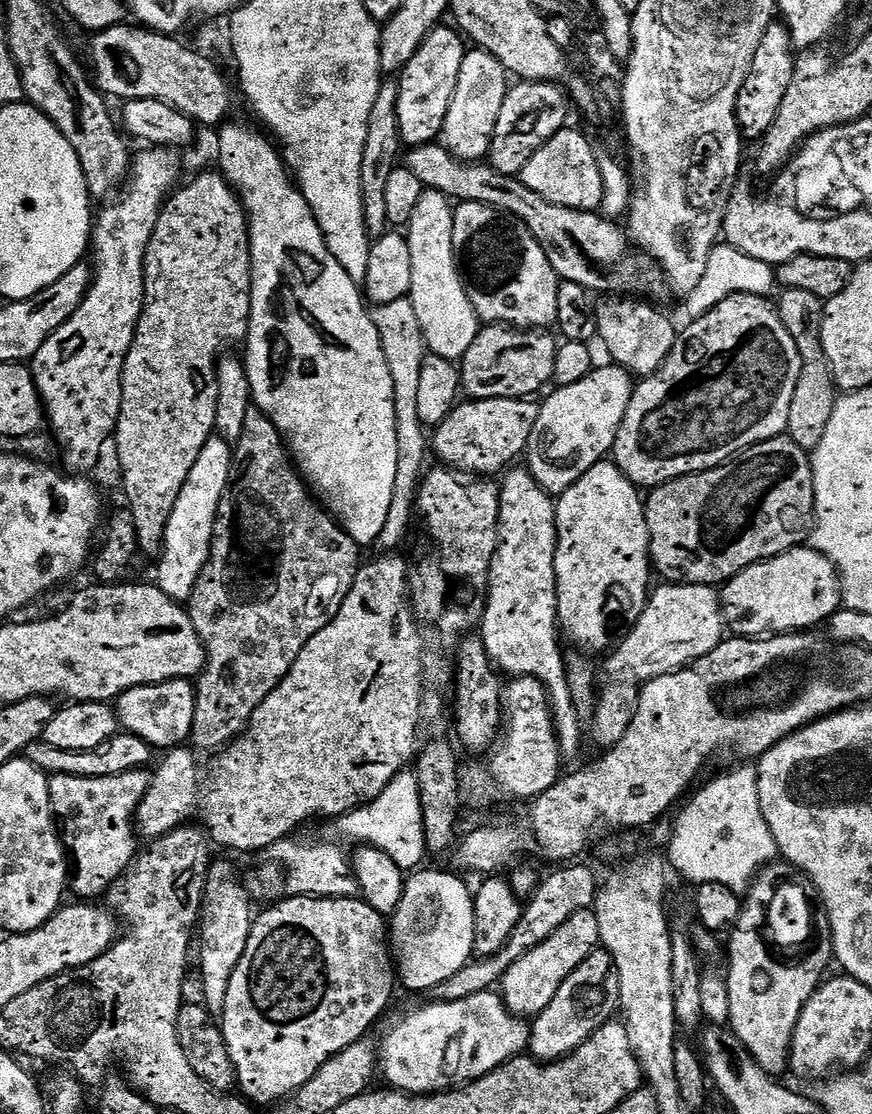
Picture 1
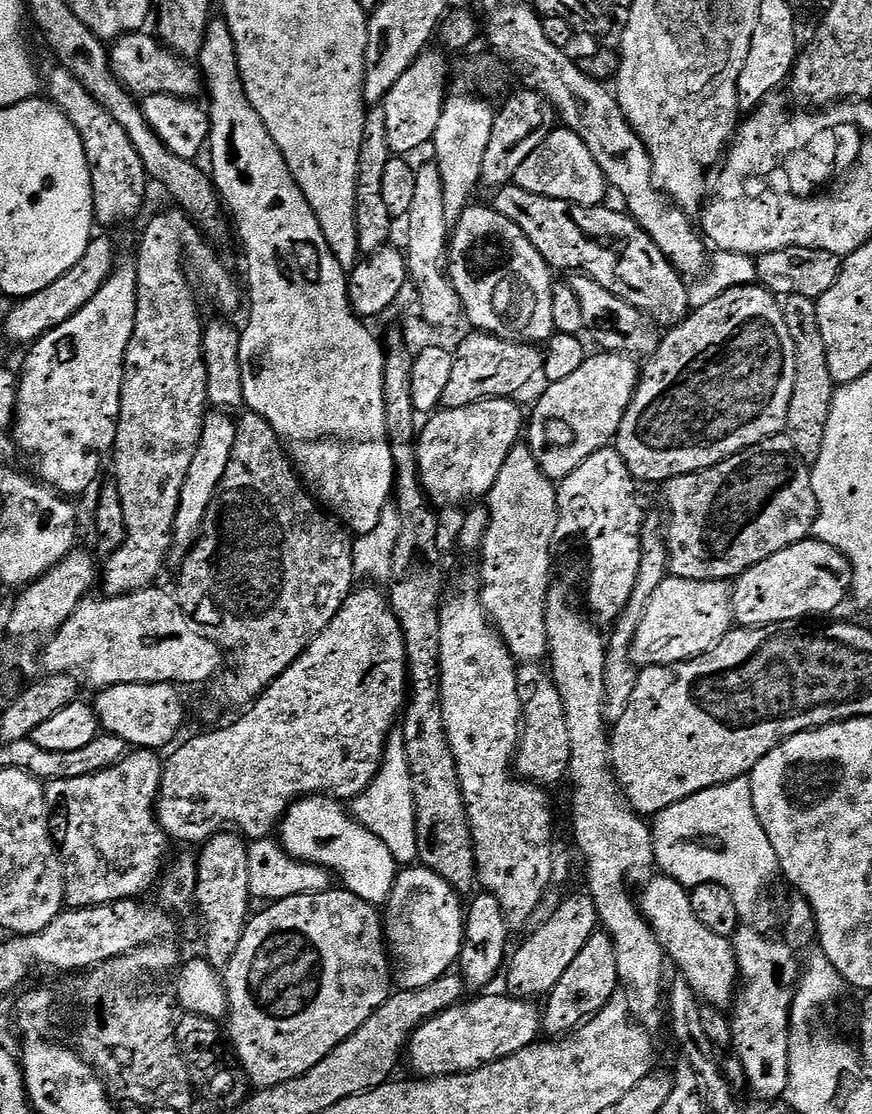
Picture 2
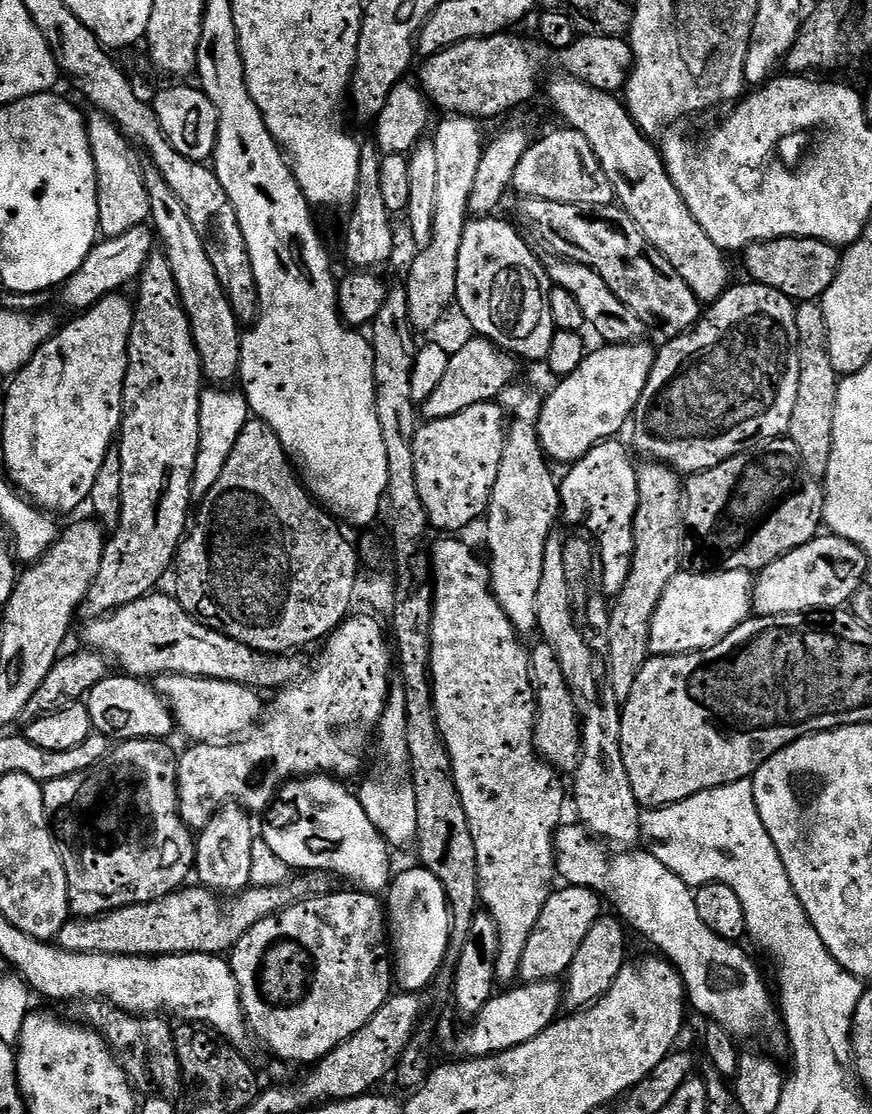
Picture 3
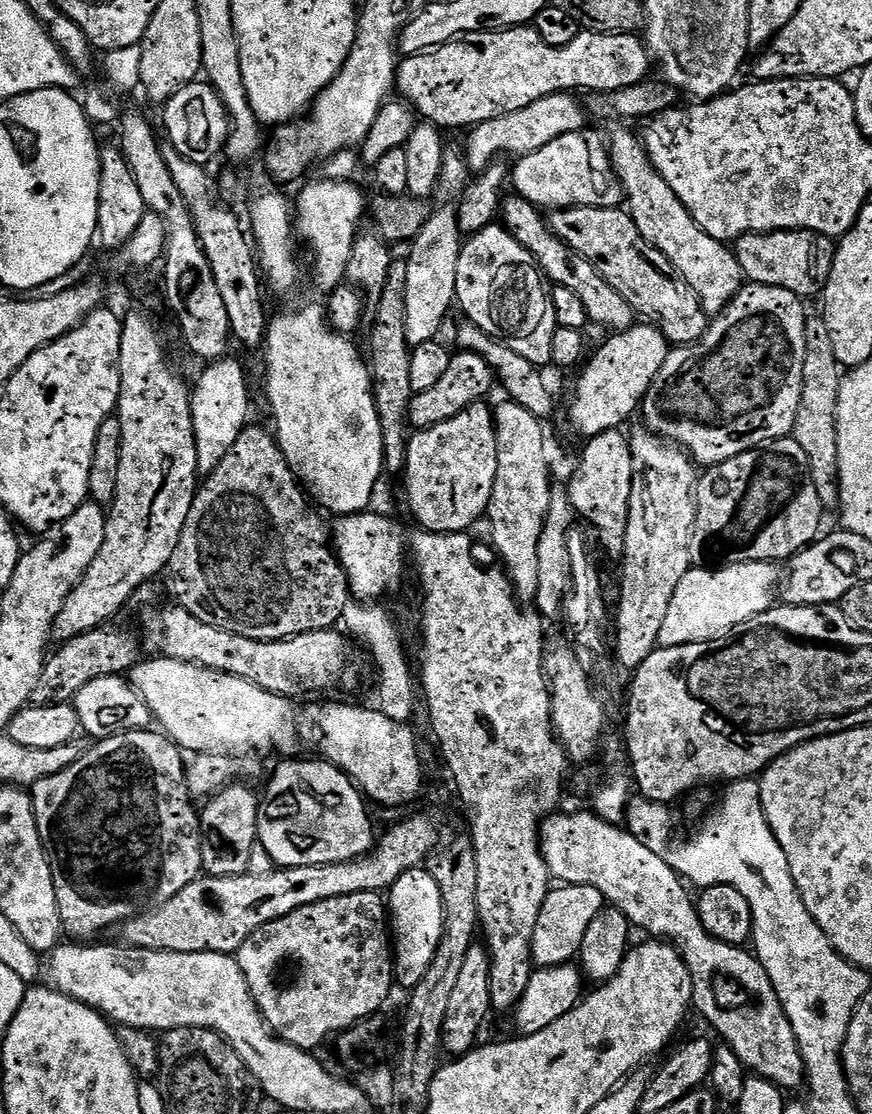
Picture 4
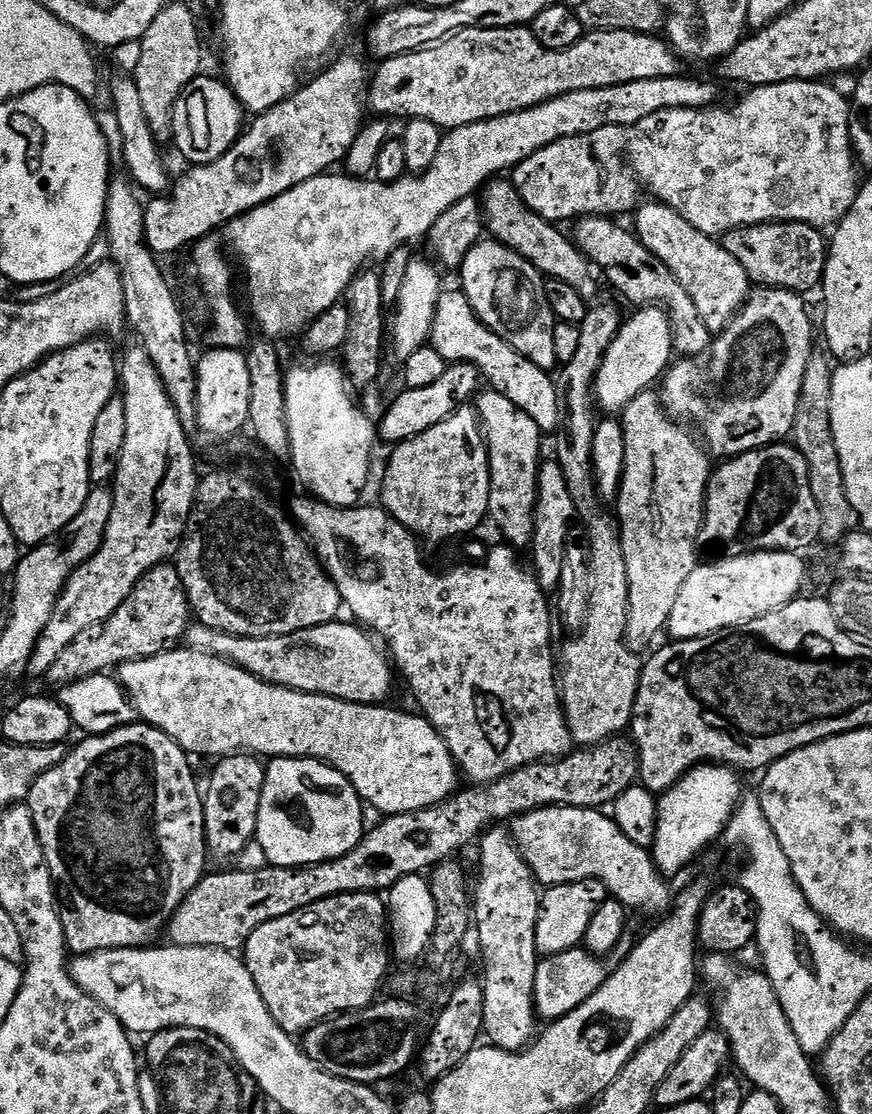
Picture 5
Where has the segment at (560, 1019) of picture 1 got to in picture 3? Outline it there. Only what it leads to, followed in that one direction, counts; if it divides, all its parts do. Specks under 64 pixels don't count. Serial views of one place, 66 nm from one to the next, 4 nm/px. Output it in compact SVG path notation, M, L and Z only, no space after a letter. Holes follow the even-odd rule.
M608 914L599 916L594 926L590 926L590 934L586 934L582 946L578 946L578 954L574 954L574 962L570 962L566 973L563 1002L565 1009L583 1010L592 1007L608 993L610 986L614 986L618 974L626 967L627 960L624 960L628 956L628 936L624 933L626 924L623 919L612 916Z

